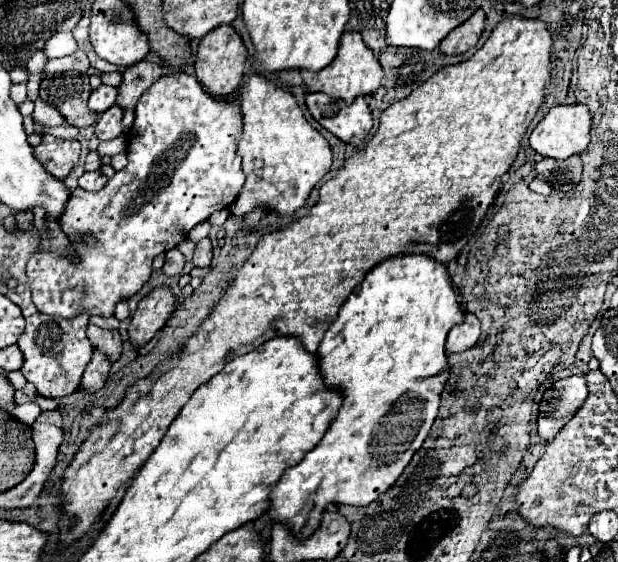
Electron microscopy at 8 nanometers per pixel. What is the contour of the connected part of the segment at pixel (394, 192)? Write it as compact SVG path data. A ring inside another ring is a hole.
M508 16L496 24L484 46L472 58L440 68L416 92L410 92L410 96L382 112L374 138L350 156L332 180L322 184L320 198L308 212L308 218L300 218L286 230L262 236L214 312L202 322L192 340L186 342L182 354L168 358L148 378L136 382L120 406L90 432L64 472L64 516L60 520L60 540L64 544L72 544L92 526L118 490L130 482L136 468L156 450L192 392L214 378L224 364L282 334L302 338L304 348L316 352L350 292L364 280L368 270L388 256L428 252L446 264L460 254L494 202L502 176L516 160L520 140L544 102L552 74L550 52L552 32L548 32L544 20ZM414 242L426 242L430 246L406 246Z

